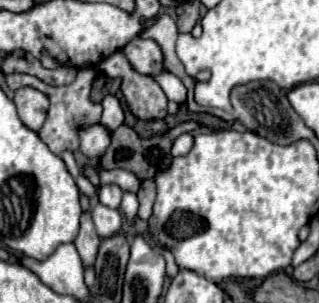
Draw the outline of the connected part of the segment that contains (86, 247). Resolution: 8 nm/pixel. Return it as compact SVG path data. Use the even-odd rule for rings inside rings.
M84 211L80 217L80 233L74 241L78 255L82 259L84 265L92 265L94 257L96 257L96 247L100 245L100 237L94 231L94 223L92 223L92 215L90 211Z

